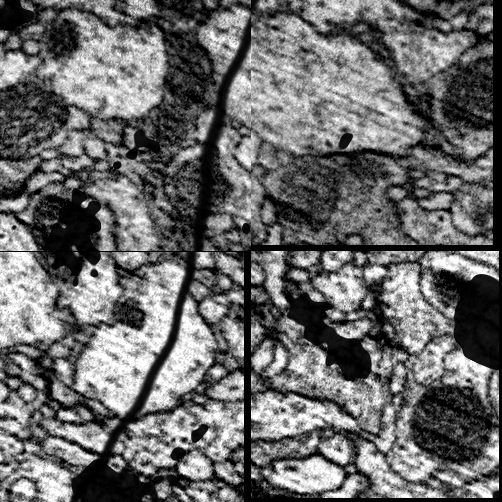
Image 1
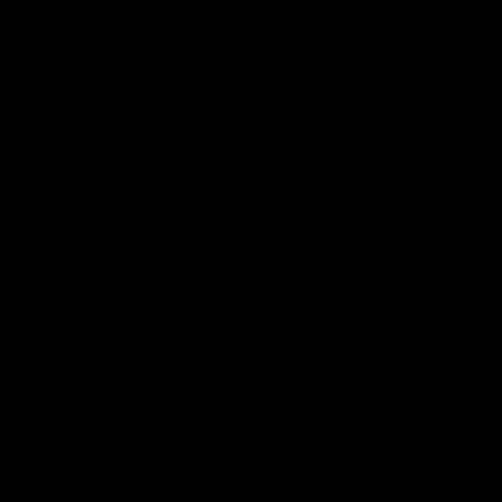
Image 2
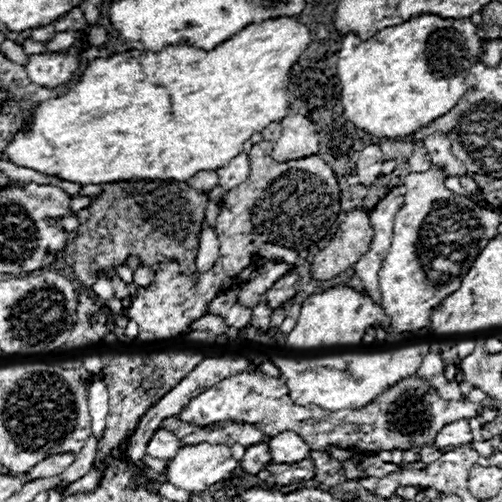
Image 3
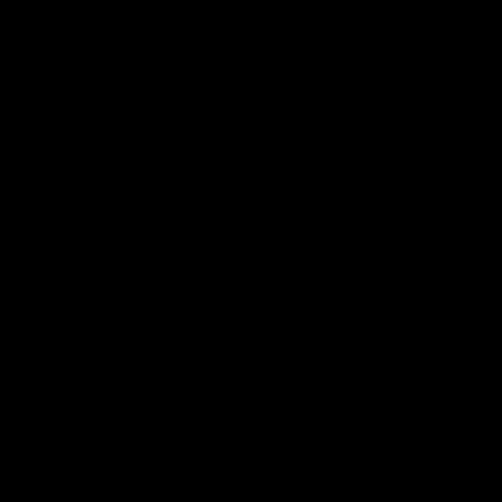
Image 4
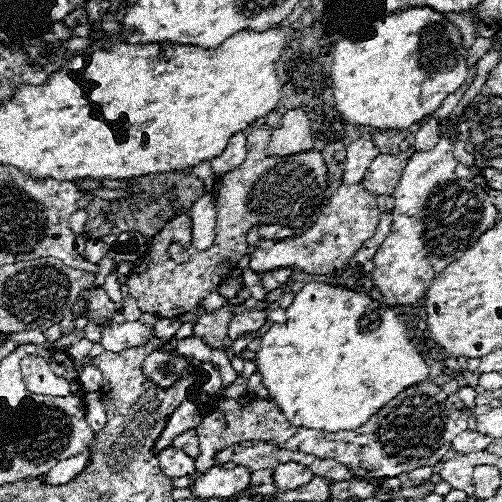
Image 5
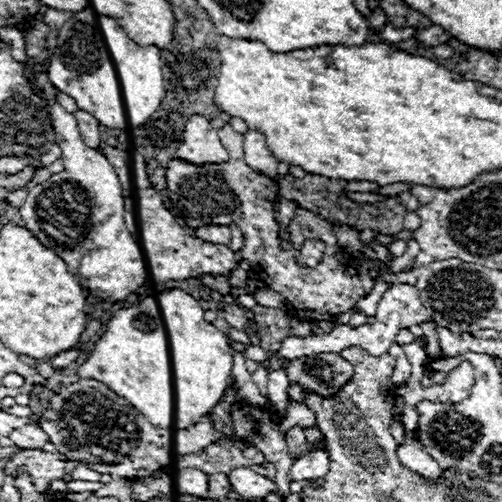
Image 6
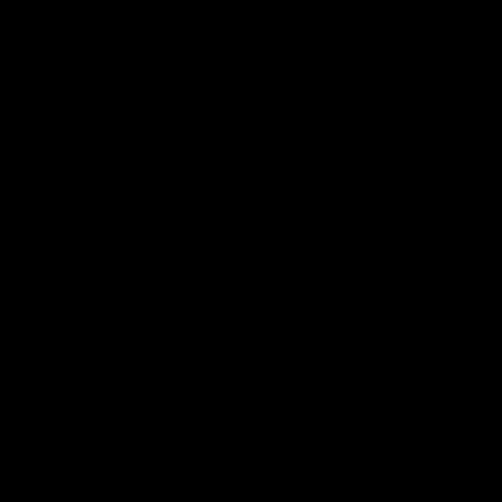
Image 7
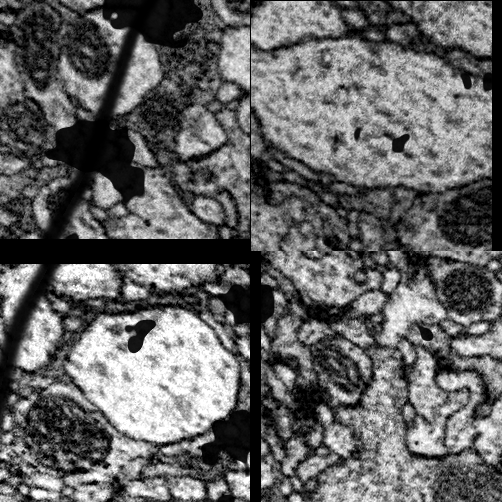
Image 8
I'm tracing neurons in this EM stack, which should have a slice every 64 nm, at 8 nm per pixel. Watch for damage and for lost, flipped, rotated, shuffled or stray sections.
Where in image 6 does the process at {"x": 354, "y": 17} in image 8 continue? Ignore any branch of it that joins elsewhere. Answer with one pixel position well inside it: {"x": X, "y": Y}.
{"x": 392, "y": 34}

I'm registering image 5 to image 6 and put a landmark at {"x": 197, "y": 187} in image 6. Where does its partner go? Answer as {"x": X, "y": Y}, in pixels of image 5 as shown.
{"x": 291, "y": 185}

